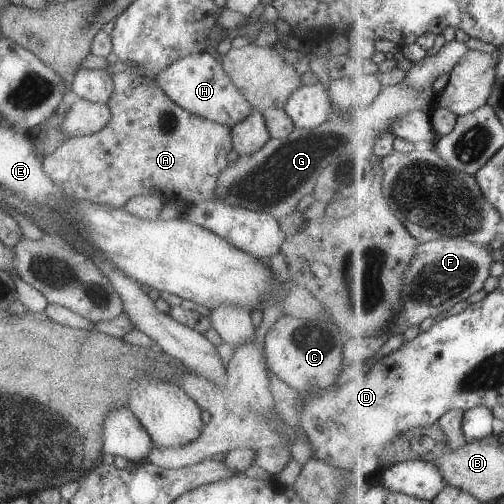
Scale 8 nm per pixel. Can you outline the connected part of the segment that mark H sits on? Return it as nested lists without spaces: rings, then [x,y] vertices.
[[[204,51],[171,62],[152,80],[161,88],[161,92],[182,110],[229,128],[251,114],[251,104],[235,89],[234,84],[231,84],[229,76],[221,68],[220,60]]]

